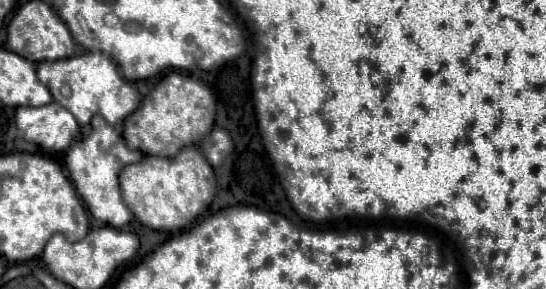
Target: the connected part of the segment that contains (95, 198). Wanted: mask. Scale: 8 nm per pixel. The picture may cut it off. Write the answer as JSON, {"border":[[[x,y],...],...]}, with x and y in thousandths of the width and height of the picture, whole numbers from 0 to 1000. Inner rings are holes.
{"border":[[[174,401],[167,415],[167,457],[159,471],[148,471],[145,484],[137,484],[137,498],[123,519],[119,574],[126,588],[130,623],[137,630],[141,664],[148,671],[152,699],[167,727],[167,740],[178,761],[185,761],[207,789],[222,789],[244,754],[244,740],[236,734],[236,720],[229,713],[229,699],[222,685],[218,595],[233,567],[247,567],[258,547],[262,547],[262,533],[255,519],[233,512],[225,471],[207,436],[200,436],[185,401]]]}

